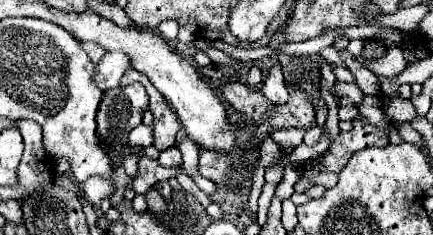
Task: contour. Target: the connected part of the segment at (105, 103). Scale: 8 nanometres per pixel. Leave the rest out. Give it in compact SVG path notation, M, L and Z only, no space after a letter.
M142 84L112 88L104 92L98 114L96 134L108 146L108 154L122 158L122 148L128 146L128 134L142 122L142 112L148 108L148 94Z

